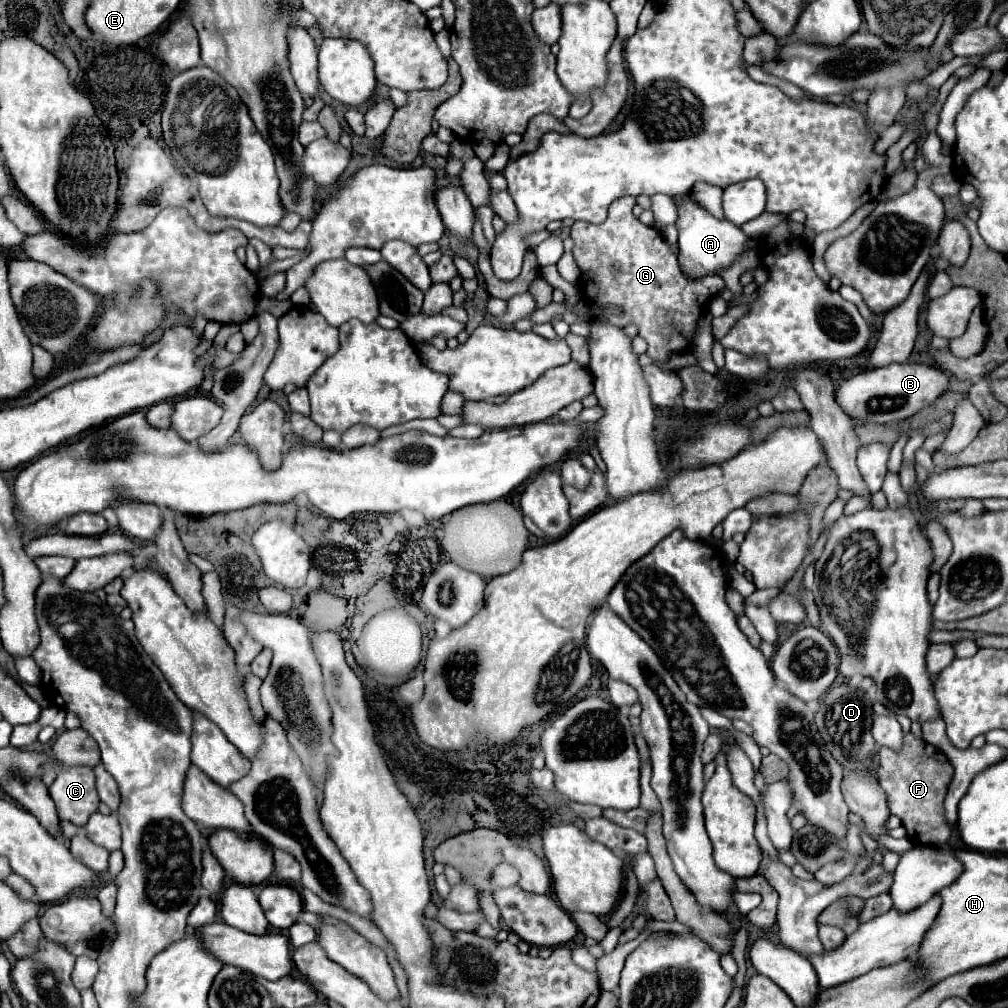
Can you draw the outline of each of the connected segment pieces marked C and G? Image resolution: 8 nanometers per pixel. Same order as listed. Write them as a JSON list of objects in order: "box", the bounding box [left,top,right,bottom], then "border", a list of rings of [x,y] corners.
[{"box":[50,766,100,826],"border":[[[88,766],[64,770],[50,786],[50,796],[56,802],[60,820],[72,822],[76,826],[84,826],[100,804],[96,778]]]},{"box":[572,196,724,360],"border":[[[624,196],[618,198],[610,204],[608,218],[602,224],[590,224],[590,222],[574,222],[572,226],[572,240],[574,240],[574,258],[580,266],[580,280],[578,280],[578,290],[580,294],[594,304],[614,304],[624,310],[622,316],[606,316],[610,324],[616,326],[628,326],[636,324],[640,328],[640,336],[648,342],[648,356],[654,360],[668,360],[670,354],[684,350],[696,334],[698,318],[706,312],[708,302],[720,294],[724,288],[724,280],[714,274],[714,276],[702,276],[702,280],[690,280],[678,264],[678,246],[668,244],[666,238],[662,236],[660,230],[652,226],[644,226],[634,214],[632,208],[636,204],[634,196]]]}]

